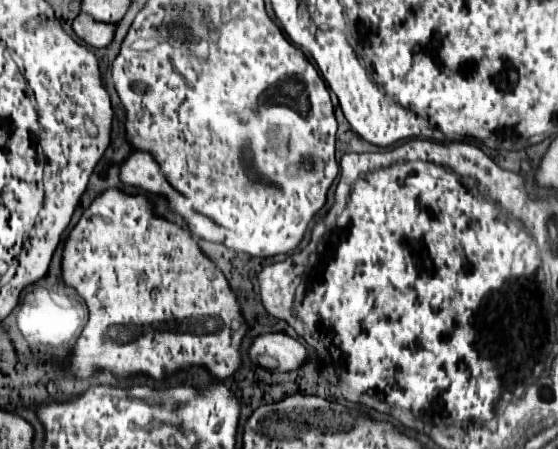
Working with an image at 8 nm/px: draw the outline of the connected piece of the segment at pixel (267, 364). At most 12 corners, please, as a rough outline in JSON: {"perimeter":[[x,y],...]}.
{"perimeter":[[280,332],[258,336],[254,364],[294,372],[308,360],[306,346]]}

